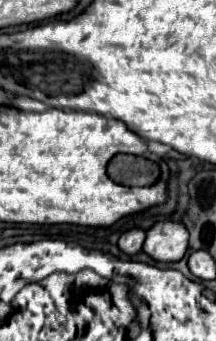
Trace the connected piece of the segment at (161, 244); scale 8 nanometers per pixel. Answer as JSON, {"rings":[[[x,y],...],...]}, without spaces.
{"rings":[[[157,221],[149,231],[143,251],[157,261],[179,261],[187,251],[189,231],[179,221]]]}

